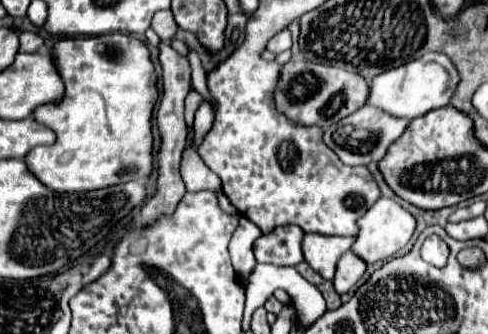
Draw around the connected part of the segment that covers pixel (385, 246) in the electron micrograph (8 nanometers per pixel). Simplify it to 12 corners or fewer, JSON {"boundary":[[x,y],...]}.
{"boundary":[[381,195],[357,220],[353,252],[367,264],[389,258],[417,220]]}

